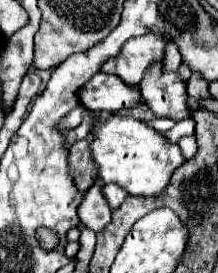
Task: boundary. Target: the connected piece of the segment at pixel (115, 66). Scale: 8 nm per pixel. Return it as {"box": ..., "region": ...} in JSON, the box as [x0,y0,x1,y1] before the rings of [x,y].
{"box":[101,33,169,87],"region":[[[148,33],[133,37],[129,43],[125,43],[125,51],[121,51],[117,59],[109,59],[101,71],[121,77],[131,87],[139,87],[147,69],[153,63],[163,63],[167,43],[169,39],[161,34]]]}

